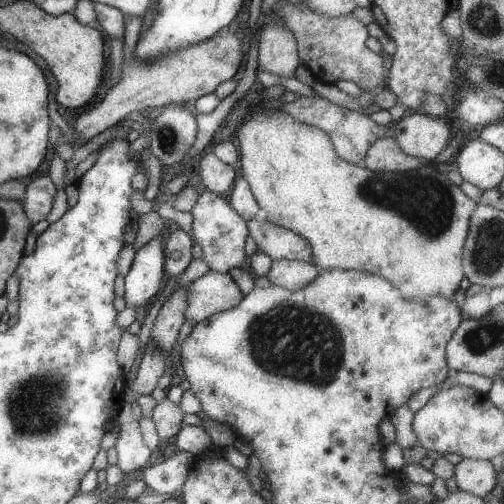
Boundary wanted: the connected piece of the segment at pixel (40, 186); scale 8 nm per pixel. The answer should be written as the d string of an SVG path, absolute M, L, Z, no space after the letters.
M49 176L34 178L30 184L26 185L23 209L26 211L27 217L31 219L32 226L40 220L46 219L54 204L54 196L57 191Z

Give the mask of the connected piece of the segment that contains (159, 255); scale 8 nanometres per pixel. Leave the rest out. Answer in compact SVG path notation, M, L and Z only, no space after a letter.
M164 228L136 251L134 262L125 276L126 307L137 310L144 306L158 290L164 278Z

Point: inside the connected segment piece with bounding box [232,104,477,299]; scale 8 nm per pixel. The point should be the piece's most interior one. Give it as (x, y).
(410, 227)

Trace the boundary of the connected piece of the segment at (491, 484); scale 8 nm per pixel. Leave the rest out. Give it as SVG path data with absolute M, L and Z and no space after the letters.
M463 457L455 465L454 477L460 490L484 498L495 489L498 474L489 460Z

